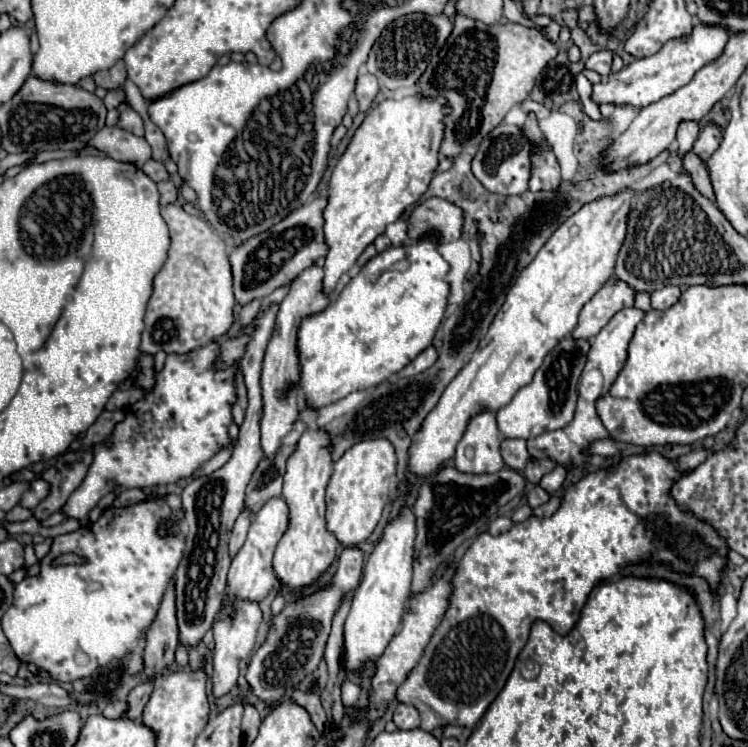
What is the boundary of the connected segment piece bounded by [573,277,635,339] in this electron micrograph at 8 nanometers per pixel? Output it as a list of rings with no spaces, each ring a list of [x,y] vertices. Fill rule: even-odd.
[[[613,277],[581,309],[579,325],[573,331],[573,337],[575,339],[593,339],[617,311],[621,311],[623,307],[631,307],[633,301],[635,301],[633,287],[629,287],[629,283],[625,283],[623,279]]]

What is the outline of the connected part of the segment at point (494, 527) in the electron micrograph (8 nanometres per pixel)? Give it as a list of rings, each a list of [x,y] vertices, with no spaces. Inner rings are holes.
[[[497,517],[497,519],[489,525],[489,533],[491,533],[491,535],[501,535],[501,533],[505,533],[511,525],[513,525],[513,521],[511,521],[509,517]]]

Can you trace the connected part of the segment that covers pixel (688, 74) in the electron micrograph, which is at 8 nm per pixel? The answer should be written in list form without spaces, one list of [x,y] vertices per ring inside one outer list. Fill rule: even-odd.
[[[699,23],[693,27],[693,33],[687,35],[685,39],[681,39],[681,41],[671,39],[655,55],[635,59],[633,63],[623,67],[619,73],[611,73],[607,81],[593,83],[591,99],[597,105],[613,103],[613,105],[633,105],[637,109],[643,109],[643,107],[675,93],[683,85],[687,85],[701,67],[705,67],[709,61],[713,61],[715,57],[721,55],[727,39],[729,39],[729,31],[725,27]]]

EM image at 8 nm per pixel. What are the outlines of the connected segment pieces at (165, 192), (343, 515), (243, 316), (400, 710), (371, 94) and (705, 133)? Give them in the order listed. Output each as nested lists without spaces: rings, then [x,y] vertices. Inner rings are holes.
[[[161,181],[161,183],[157,183],[157,189],[159,189],[159,195],[161,195],[161,199],[159,199],[159,203],[161,205],[169,205],[169,203],[175,203],[177,201],[177,187],[171,183],[171,181]]]
[[[387,439],[357,443],[335,463],[327,485],[327,527],[341,545],[355,547],[369,539],[389,499],[389,485],[395,479],[395,467],[395,449]]]
[[[251,301],[251,303],[243,305],[239,311],[239,329],[243,329],[247,323],[251,323],[253,317],[257,315],[257,311],[259,311],[259,301]]]
[[[399,703],[393,713],[393,723],[399,729],[415,729],[415,727],[419,727],[419,711],[413,705]]]
[[[361,73],[357,77],[357,87],[355,87],[355,97],[359,101],[359,111],[367,111],[379,91],[377,77],[371,73]]]
[[[707,123],[701,129],[697,141],[693,143],[693,153],[703,163],[707,163],[709,161],[709,155],[713,155],[713,151],[717,151],[717,147],[721,143],[721,135],[723,135],[723,131],[721,131],[721,127],[717,123]]]

